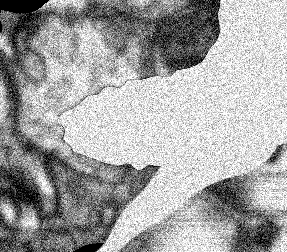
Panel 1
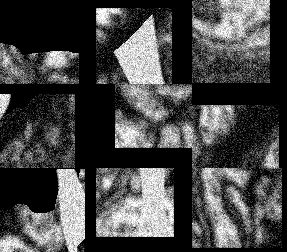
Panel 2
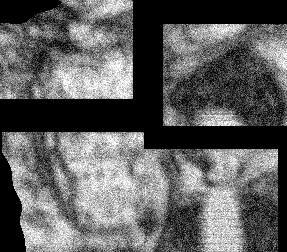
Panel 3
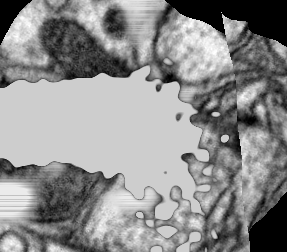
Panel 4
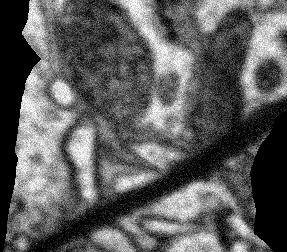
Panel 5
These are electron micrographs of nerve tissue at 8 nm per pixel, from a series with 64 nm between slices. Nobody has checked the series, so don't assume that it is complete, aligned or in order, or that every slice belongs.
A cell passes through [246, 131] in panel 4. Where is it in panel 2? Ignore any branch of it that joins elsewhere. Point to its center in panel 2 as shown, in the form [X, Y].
[219, 127]

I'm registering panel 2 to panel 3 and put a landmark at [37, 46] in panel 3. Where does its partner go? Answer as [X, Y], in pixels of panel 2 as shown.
[247, 173]

